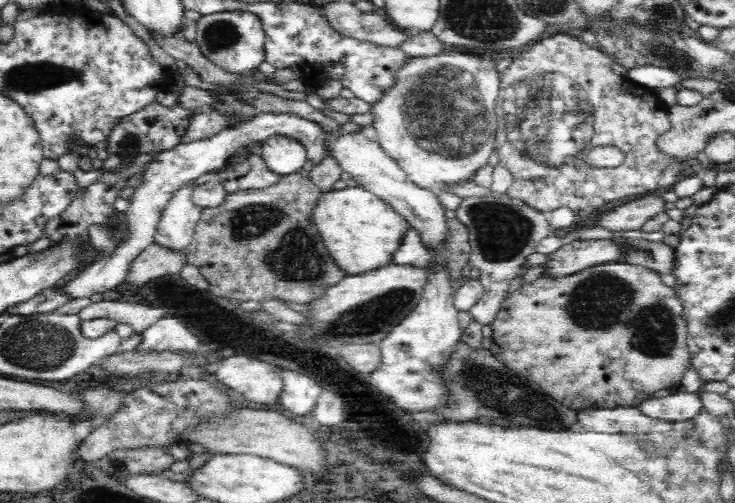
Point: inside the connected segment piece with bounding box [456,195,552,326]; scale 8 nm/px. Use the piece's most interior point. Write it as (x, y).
(502, 234)

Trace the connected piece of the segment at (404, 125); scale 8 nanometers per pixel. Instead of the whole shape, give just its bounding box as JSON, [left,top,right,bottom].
[371,51,498,196]

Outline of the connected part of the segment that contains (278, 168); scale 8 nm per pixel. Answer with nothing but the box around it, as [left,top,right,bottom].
[261,136,307,177]

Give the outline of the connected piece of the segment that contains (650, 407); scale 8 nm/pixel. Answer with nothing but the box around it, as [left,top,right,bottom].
[641,390,705,423]

